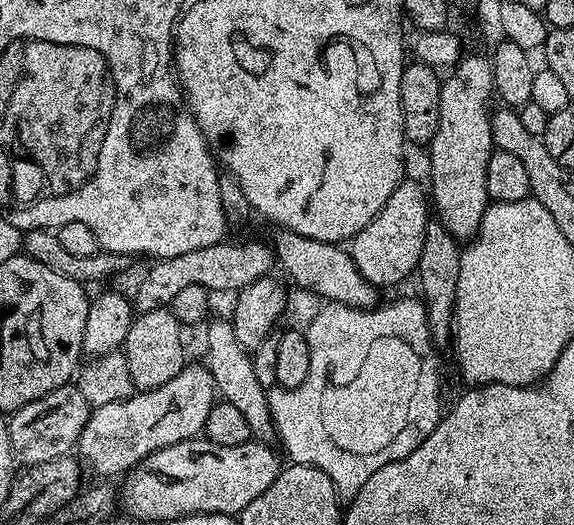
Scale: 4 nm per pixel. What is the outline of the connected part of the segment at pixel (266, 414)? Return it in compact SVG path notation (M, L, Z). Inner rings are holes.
M231 319L214 320L207 325L207 328L209 328L206 367L212 372L212 377L216 383L216 391L227 404L235 406L245 416L255 439L261 442L271 441L274 436L274 429L270 406L268 405L268 393L262 386L262 382L258 382L258 374L254 374L249 349L241 346L238 338L234 338Z

